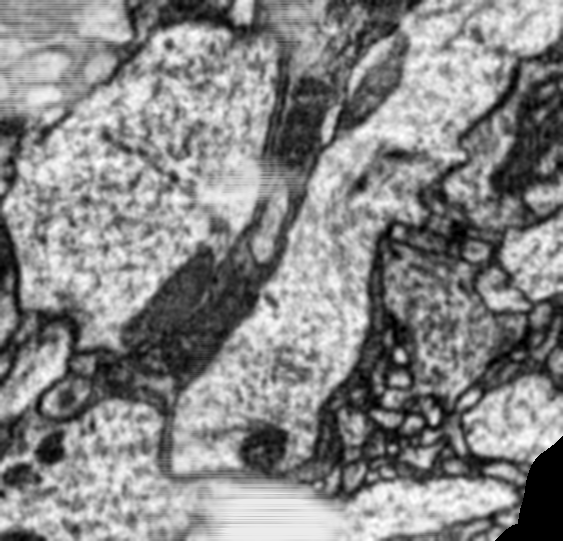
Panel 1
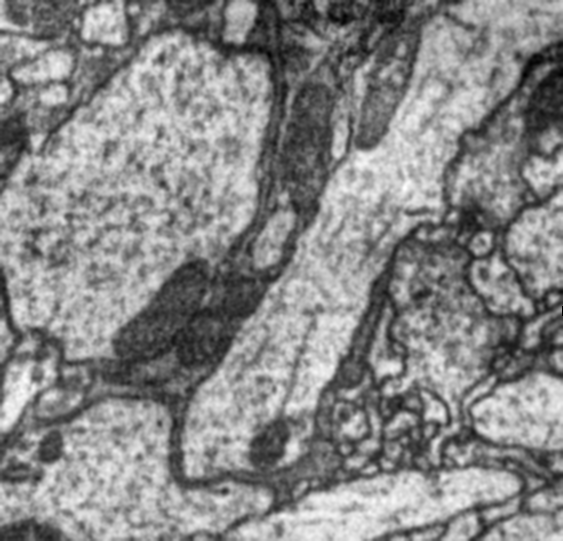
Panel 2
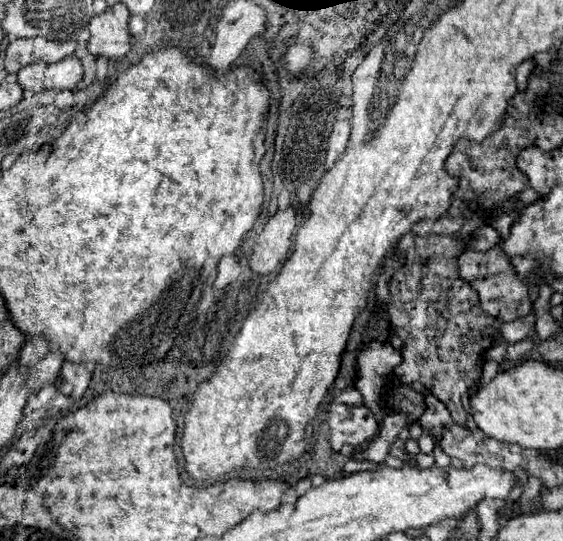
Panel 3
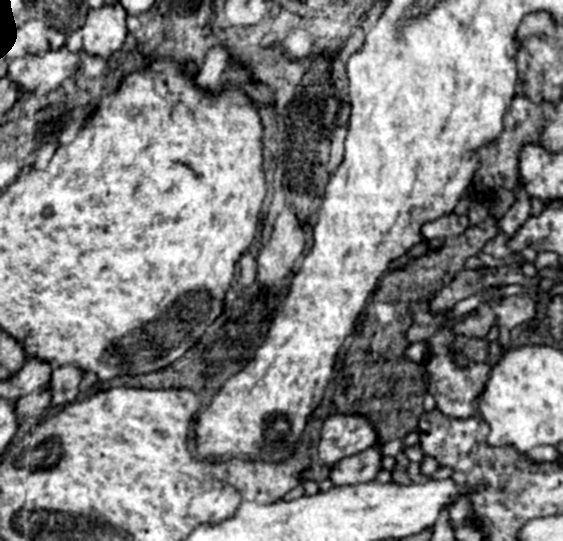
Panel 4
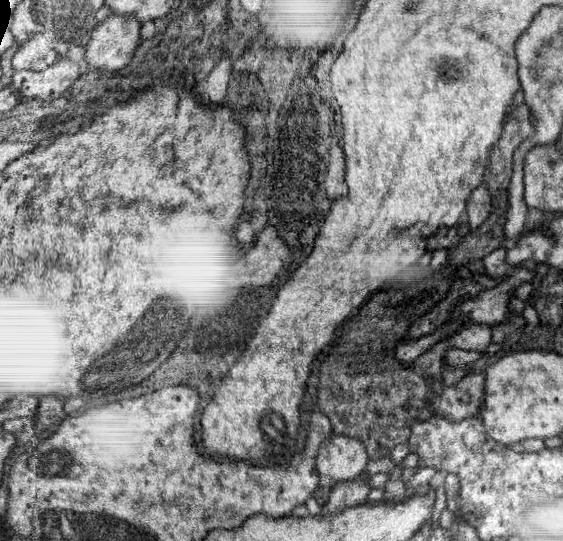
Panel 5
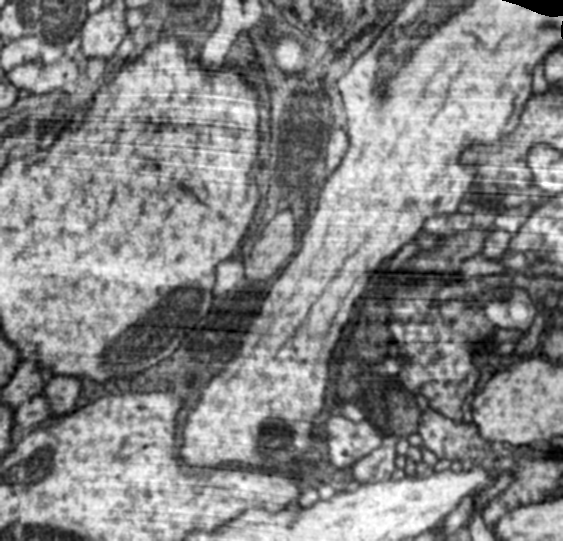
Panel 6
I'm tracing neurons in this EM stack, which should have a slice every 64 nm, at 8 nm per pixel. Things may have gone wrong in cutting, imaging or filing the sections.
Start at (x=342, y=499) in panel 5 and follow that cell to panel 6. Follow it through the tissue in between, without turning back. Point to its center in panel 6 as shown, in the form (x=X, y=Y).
(x=380, y=466)

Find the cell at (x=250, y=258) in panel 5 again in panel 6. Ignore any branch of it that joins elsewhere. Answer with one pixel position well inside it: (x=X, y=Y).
(x=276, y=244)

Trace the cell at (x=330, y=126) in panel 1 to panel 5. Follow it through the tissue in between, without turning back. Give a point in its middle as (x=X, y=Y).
(x=335, y=181)

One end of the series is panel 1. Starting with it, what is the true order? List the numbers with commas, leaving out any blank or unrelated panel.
1, 2, 3, 6, 4, 5

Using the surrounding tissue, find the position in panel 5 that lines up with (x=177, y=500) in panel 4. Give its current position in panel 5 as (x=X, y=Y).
(x=186, y=505)

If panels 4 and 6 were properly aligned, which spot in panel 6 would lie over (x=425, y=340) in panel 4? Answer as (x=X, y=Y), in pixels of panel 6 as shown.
(x=413, y=350)

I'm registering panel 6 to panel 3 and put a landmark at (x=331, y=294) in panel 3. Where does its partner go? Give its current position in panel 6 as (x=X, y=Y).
(x=327, y=299)

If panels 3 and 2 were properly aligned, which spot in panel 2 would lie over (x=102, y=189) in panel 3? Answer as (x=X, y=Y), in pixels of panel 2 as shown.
(x=102, y=191)

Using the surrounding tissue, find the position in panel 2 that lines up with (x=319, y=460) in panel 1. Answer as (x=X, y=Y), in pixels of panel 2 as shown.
(x=317, y=456)

